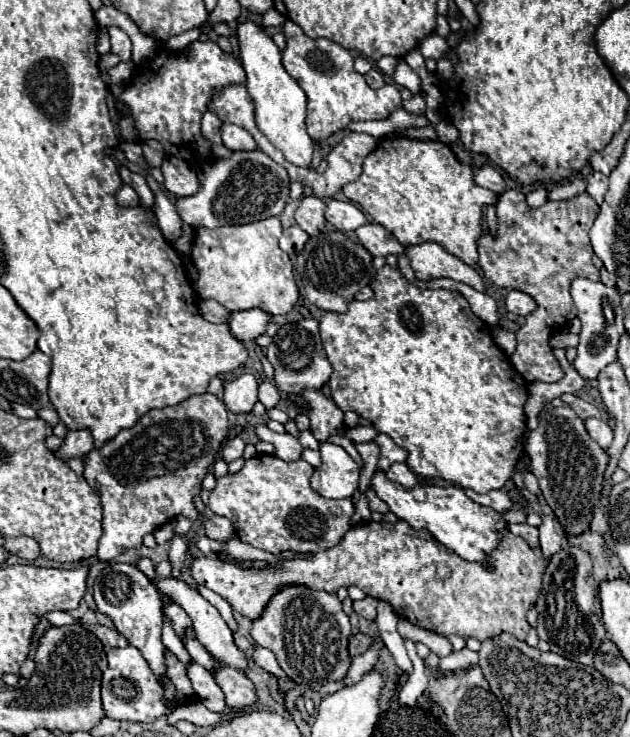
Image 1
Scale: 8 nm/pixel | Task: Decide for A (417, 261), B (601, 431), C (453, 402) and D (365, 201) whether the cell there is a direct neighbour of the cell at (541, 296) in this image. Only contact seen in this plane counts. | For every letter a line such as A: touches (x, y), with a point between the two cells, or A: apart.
A: touches (481, 274)
B: apart
C: touches (517, 371)
D: touches (476, 247)

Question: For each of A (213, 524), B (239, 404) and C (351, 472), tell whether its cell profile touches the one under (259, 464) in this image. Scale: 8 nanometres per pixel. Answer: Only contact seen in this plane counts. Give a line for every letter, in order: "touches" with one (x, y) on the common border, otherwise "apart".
A: touches (228, 519)
B: apart
C: touches (323, 495)

